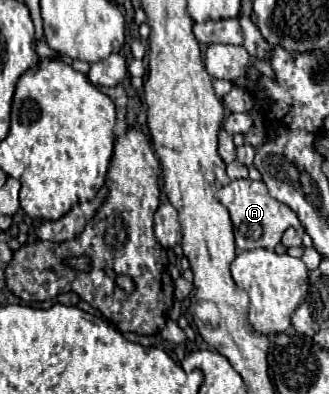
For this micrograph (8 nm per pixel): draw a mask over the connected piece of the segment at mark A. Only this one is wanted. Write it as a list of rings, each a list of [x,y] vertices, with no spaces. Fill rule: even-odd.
[[[235,179],[229,185],[221,187],[217,191],[217,199],[221,201],[221,205],[227,207],[231,221],[233,221],[233,229],[235,229],[235,243],[237,249],[245,251],[245,249],[273,249],[283,233],[287,231],[287,227],[295,227],[297,233],[301,233],[303,239],[303,247],[313,247],[313,239],[305,233],[299,217],[285,205],[279,203],[277,199],[273,199],[267,193],[267,187],[263,181],[251,181],[251,179]]]

